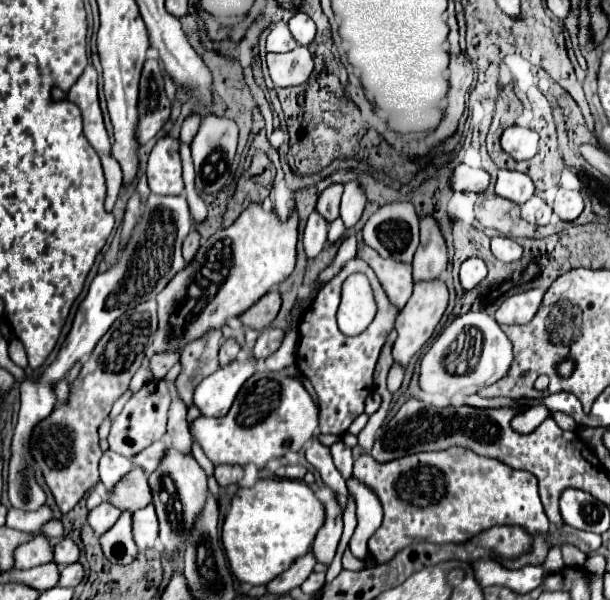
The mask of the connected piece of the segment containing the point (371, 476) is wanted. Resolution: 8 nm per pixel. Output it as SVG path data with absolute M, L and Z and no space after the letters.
M466 447L406 455L388 463L378 463L370 457L370 453L364 453L354 463L354 477L360 479L360 483L372 487L384 509L382 525L368 539L368 551L376 559L376 563L388 563L392 555L408 547L408 543L414 543L416 537L432 543L466 543L472 535L478 535L480 531L486 531L494 525L516 523L518 527L524 527L524 531L532 531L534 535L544 535L544 531L548 531L550 527L550 521L538 497L538 479L532 473L510 469L498 459L476 455Z

